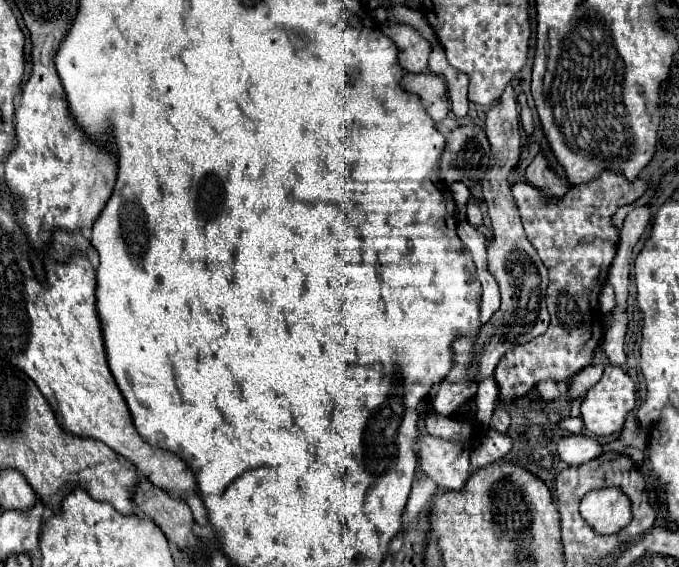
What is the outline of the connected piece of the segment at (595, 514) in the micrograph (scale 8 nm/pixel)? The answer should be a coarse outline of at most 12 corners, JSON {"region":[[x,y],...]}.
{"region":[[617,487],[589,491],[581,517],[599,535],[631,521],[631,501]]}

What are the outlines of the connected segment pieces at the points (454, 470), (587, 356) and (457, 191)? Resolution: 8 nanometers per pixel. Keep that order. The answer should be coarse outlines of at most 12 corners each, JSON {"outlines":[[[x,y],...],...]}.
{"outlines":[[[433,435],[417,441],[421,469],[437,487],[469,479],[469,447]],[[611,171],[545,201],[515,183],[549,271],[545,335],[495,367],[513,403],[563,381],[603,337],[613,215],[647,191]],[[463,183],[451,185],[453,199],[459,207],[465,207],[469,189]]]}

